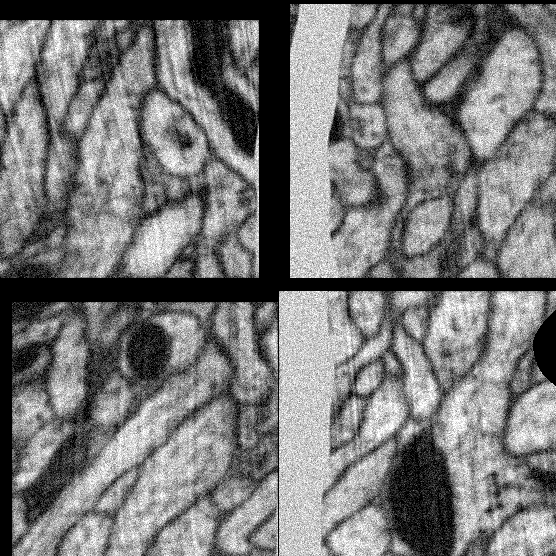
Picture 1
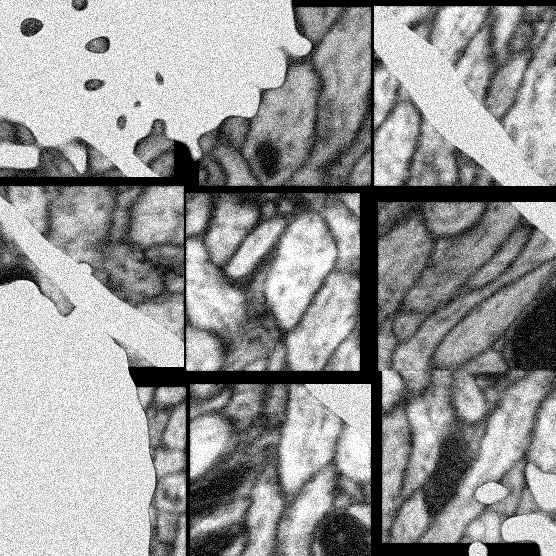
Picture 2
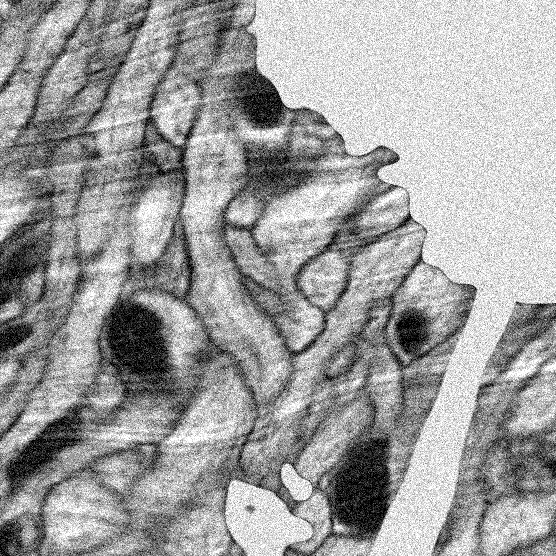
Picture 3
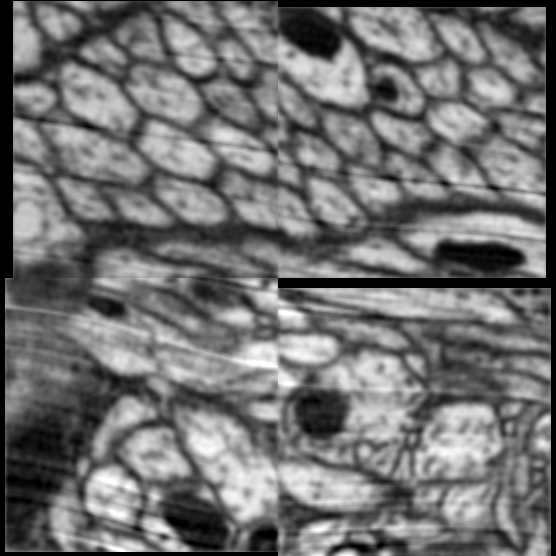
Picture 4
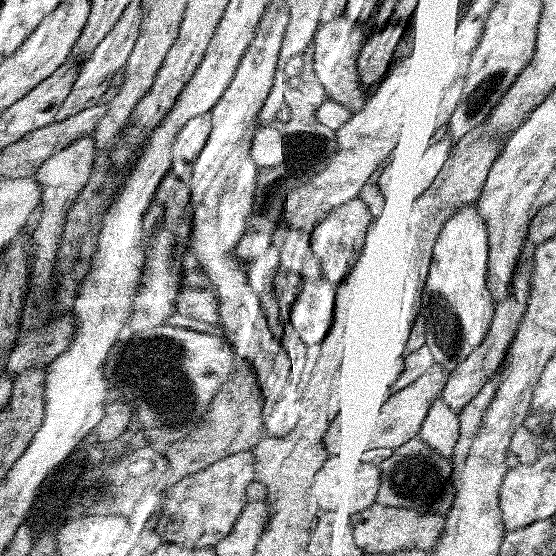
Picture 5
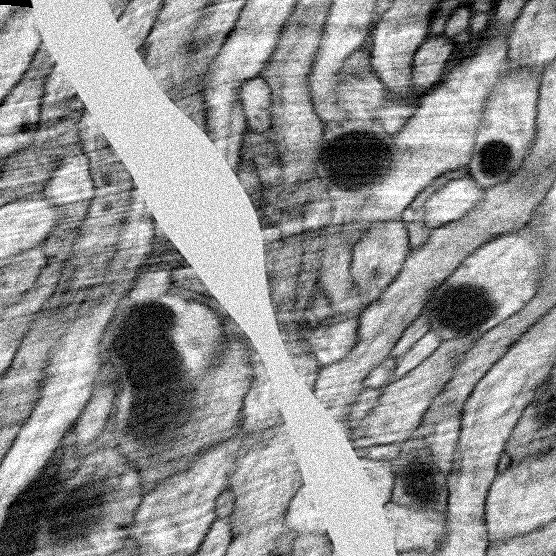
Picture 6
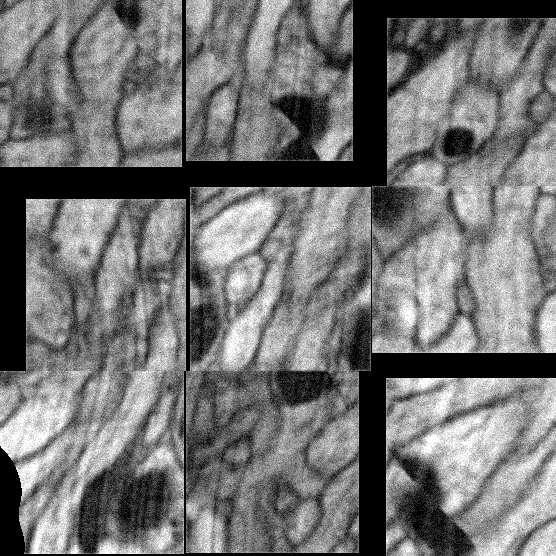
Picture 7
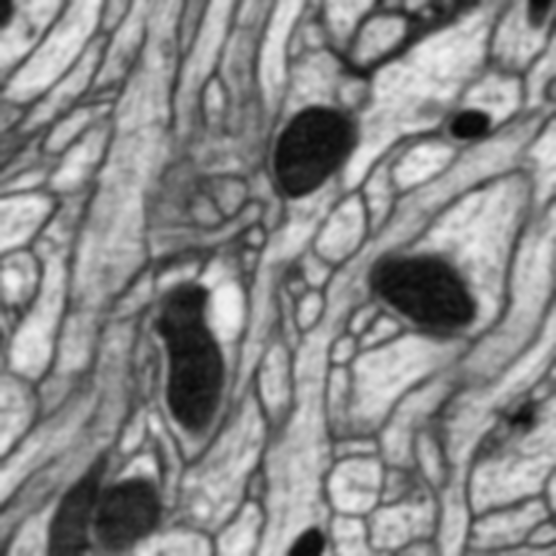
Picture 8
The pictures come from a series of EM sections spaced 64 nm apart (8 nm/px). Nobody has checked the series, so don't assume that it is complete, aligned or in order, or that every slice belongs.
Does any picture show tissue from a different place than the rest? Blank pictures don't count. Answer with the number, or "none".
4

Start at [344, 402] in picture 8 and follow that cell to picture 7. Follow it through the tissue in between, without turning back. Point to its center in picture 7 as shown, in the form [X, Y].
[548, 204]

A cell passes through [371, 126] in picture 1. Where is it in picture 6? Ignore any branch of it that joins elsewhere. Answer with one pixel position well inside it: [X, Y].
[395, 113]

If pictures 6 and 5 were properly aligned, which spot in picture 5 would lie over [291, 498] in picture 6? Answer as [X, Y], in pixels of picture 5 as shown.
[319, 470]

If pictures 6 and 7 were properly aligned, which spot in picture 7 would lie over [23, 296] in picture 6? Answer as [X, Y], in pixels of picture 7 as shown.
[253, 300]

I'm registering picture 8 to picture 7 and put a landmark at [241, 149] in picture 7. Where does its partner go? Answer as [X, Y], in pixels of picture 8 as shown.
[242, 137]

